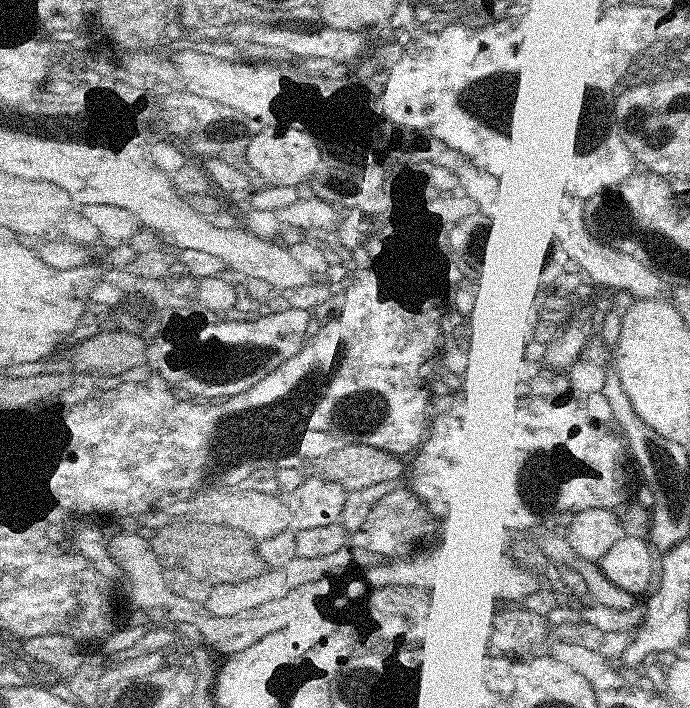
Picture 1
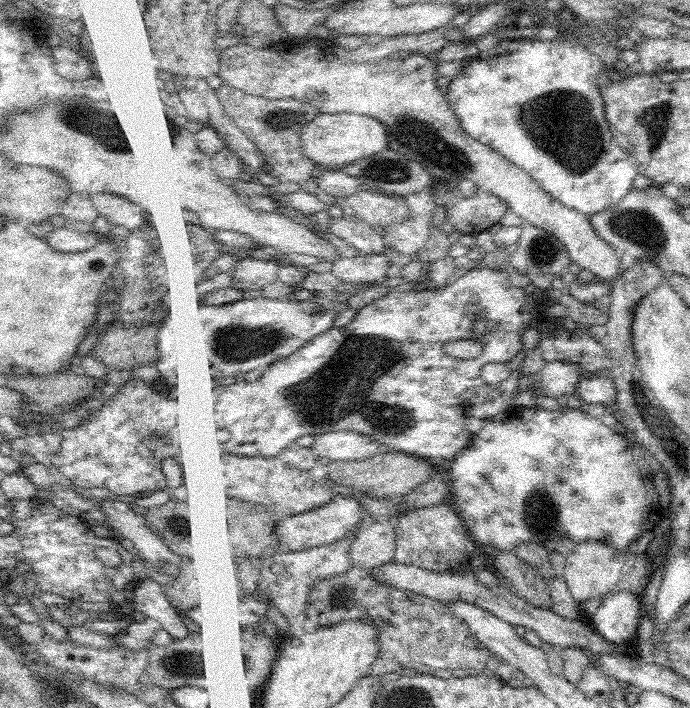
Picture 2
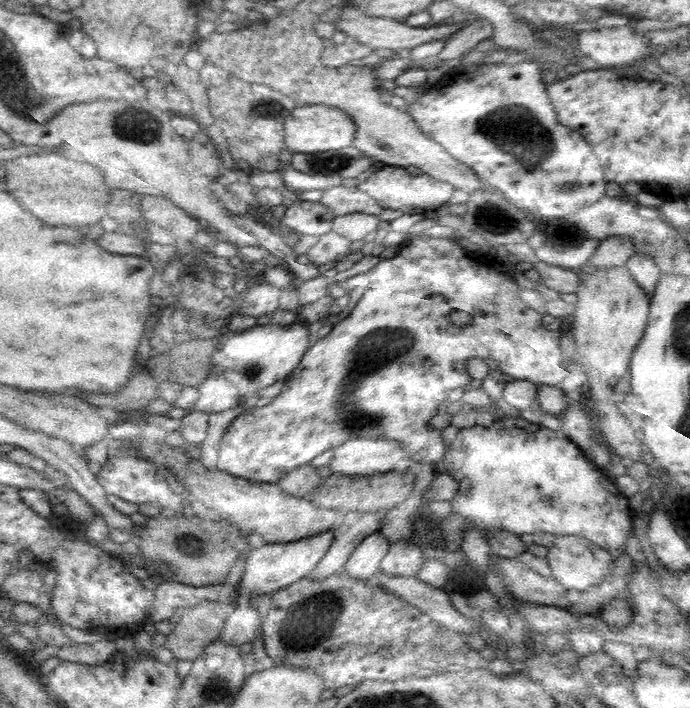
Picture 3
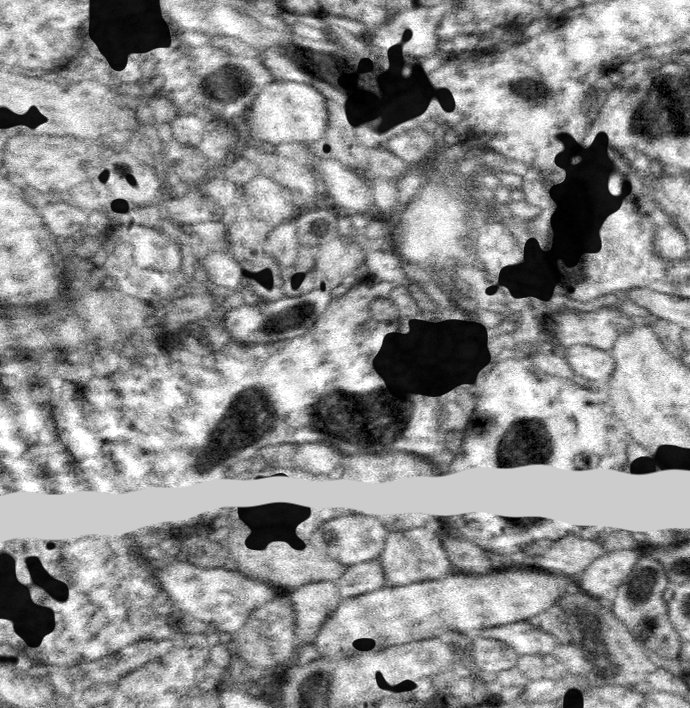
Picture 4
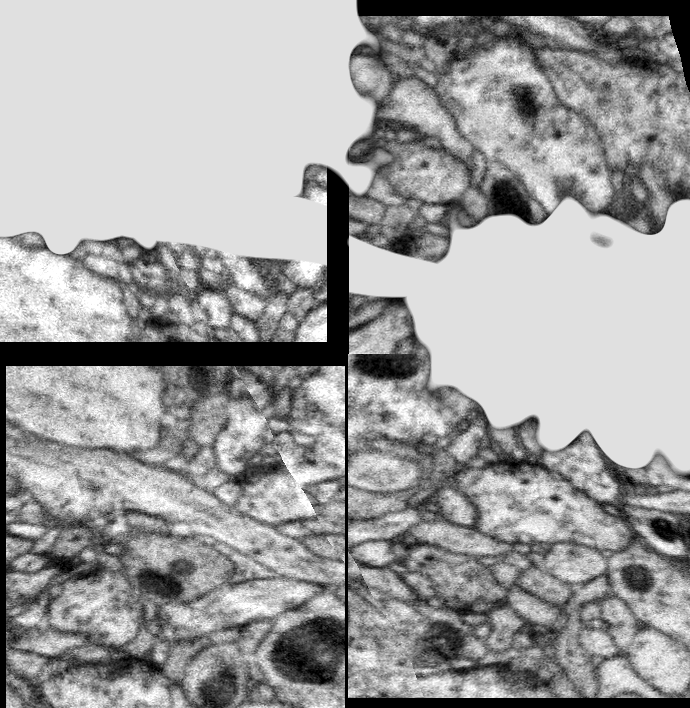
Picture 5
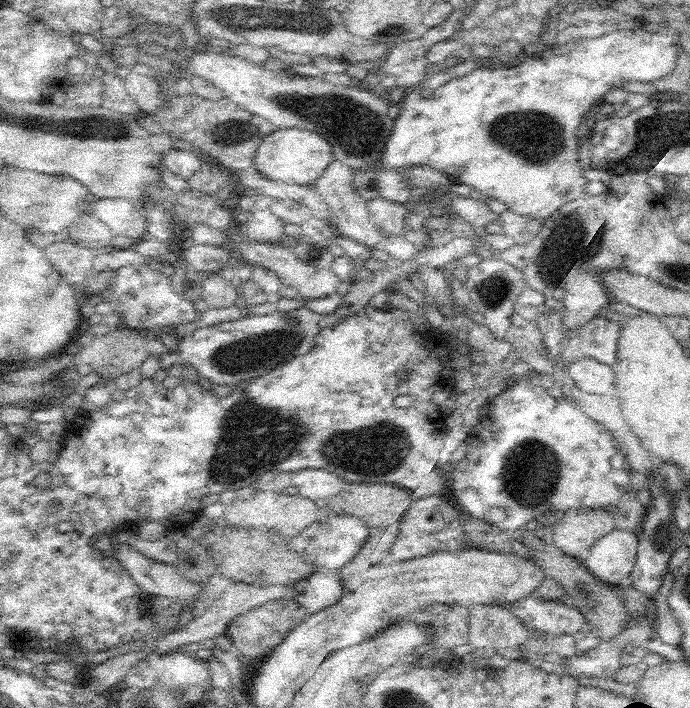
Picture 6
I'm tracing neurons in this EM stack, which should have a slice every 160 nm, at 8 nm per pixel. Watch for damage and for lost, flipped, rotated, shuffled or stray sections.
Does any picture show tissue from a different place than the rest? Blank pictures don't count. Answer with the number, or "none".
none

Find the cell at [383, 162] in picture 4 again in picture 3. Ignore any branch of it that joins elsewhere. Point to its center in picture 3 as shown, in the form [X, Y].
[357, 225]

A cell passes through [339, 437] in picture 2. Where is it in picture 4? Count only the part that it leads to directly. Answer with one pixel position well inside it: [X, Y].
[318, 459]

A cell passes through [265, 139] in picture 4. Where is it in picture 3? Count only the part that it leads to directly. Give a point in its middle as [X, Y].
[321, 128]

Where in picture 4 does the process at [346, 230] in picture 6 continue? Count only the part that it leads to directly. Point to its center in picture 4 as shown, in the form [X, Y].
[339, 138]

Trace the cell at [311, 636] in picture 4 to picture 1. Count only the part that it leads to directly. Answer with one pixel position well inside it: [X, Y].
[316, 544]

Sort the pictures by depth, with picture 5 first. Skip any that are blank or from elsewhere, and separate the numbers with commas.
5, 3, 2, 1, 6, 4

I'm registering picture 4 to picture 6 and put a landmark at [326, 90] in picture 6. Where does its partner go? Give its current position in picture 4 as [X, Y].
[334, 44]

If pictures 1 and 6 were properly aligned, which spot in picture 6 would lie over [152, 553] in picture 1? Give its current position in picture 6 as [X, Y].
[175, 553]

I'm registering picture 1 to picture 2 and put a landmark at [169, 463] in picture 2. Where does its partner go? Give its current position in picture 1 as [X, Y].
[165, 475]

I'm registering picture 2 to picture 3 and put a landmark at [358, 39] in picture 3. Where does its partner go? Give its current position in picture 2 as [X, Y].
[403, 25]

